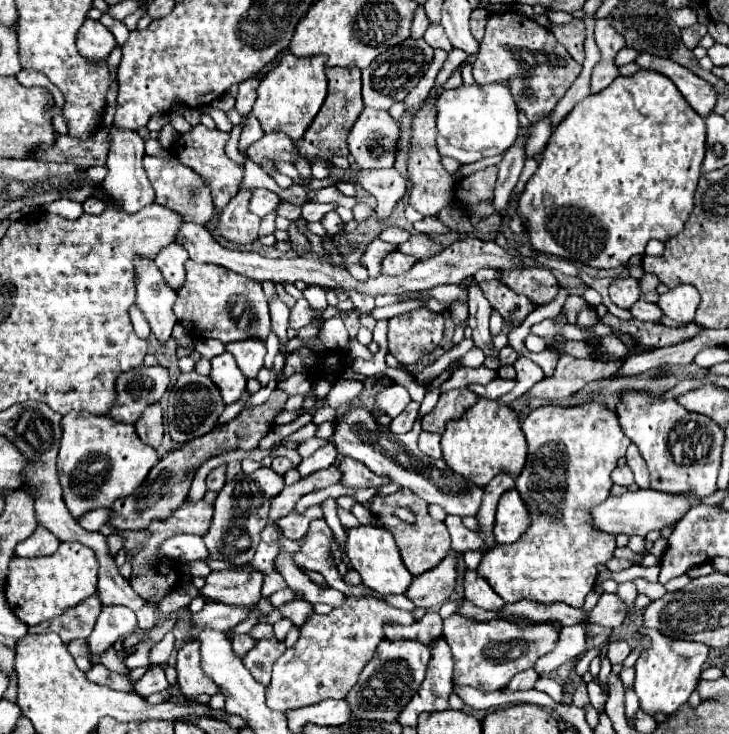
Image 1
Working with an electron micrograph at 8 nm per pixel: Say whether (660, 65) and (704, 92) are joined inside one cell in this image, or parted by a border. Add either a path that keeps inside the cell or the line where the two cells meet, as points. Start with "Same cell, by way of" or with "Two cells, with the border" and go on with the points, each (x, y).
Same cell, by way of (689, 78)

